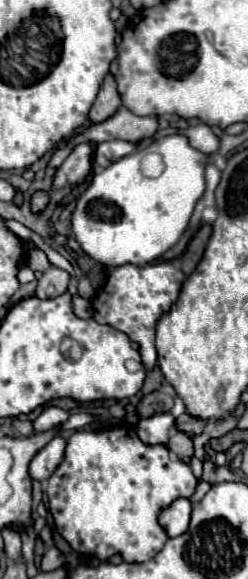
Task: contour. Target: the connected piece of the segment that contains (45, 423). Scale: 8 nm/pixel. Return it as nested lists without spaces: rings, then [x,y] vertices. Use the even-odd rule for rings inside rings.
[[[48,406],[42,410],[42,414],[34,420],[34,430],[36,432],[46,432],[46,430],[54,430],[60,424],[64,424],[68,420],[68,412],[58,408],[58,406]]]

